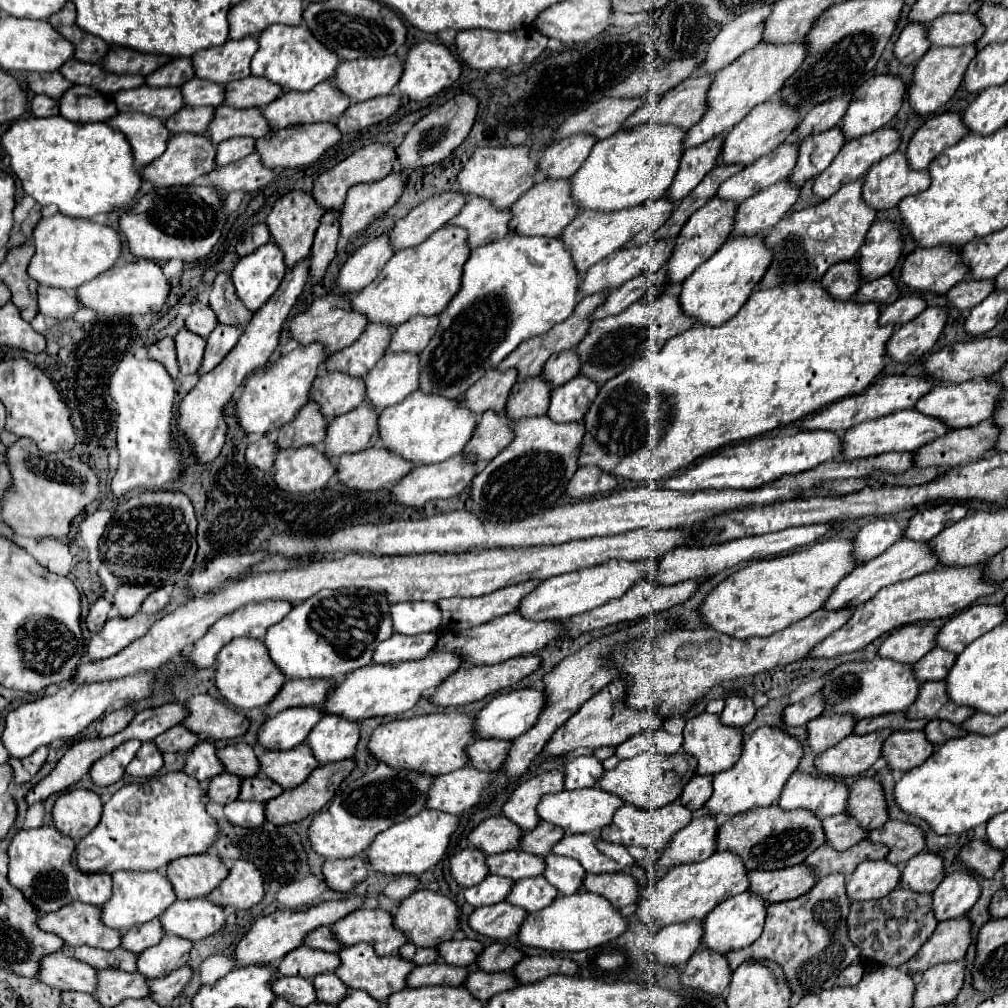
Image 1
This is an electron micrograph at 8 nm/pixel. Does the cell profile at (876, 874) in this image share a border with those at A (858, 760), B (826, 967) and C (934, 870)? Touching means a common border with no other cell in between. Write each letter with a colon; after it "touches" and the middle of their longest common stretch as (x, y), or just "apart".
A: apart
B: touches (845, 891)
C: touches (900, 876)

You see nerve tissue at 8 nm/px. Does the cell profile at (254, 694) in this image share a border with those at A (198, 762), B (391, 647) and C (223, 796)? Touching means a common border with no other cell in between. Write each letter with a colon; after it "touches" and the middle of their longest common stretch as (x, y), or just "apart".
A: apart
B: apart
C: apart

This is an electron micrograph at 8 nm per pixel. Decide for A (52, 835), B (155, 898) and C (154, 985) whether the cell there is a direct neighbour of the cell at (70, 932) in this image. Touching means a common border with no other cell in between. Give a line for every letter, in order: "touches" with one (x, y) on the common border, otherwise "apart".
A: touches (70, 903)
B: touches (104, 924)
C: apart

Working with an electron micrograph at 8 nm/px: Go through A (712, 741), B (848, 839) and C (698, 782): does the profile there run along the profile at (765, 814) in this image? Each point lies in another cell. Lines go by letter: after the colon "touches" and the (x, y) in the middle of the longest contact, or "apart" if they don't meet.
A: apart
B: touches (823, 831)
C: apart

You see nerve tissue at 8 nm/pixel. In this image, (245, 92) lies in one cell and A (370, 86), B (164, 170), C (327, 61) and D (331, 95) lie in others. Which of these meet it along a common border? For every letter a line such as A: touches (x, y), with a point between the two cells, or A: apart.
A: apart
B: apart
C: touches (268, 80)
D: touches (271, 101)

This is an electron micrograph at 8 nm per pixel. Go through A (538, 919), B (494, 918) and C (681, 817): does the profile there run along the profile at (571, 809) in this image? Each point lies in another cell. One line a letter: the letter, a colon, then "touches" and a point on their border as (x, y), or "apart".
A: apart
B: apart
C: touches (612, 818)

